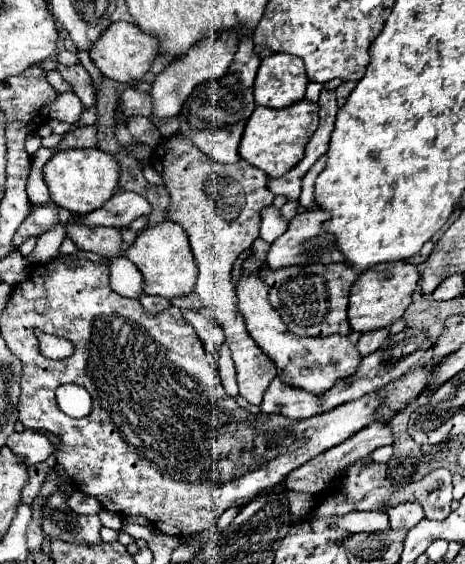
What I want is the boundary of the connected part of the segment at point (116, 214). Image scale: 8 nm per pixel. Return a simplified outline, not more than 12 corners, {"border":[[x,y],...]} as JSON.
{"border":[[116,192],[102,208],[74,220],[90,228],[124,228],[150,214],[146,198]]}

